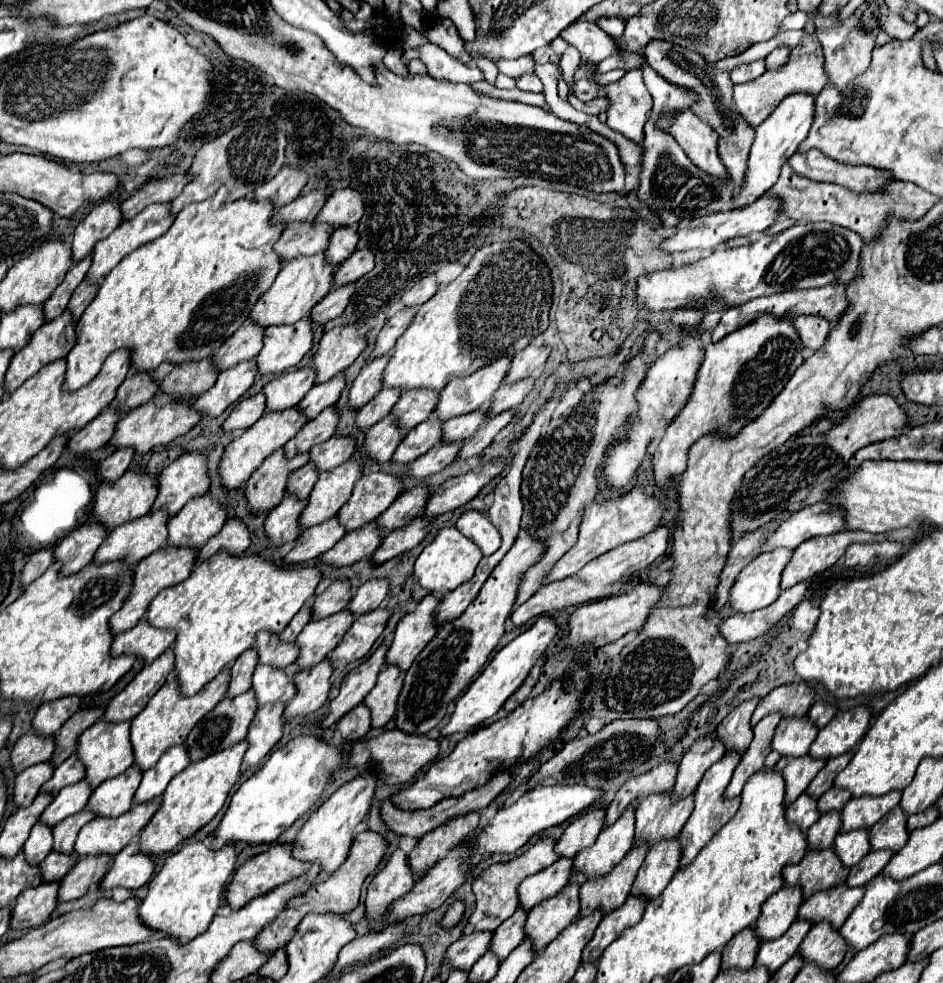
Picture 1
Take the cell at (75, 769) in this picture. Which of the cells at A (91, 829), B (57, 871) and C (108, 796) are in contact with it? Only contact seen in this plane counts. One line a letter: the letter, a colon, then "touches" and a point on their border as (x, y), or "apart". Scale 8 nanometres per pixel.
A: apart
B: apart
C: apart

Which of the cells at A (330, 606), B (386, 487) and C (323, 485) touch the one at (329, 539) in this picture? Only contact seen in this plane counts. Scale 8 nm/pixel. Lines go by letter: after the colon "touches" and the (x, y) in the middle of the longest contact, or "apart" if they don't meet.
A: apart
B: touches (340, 524)
C: touches (318, 523)

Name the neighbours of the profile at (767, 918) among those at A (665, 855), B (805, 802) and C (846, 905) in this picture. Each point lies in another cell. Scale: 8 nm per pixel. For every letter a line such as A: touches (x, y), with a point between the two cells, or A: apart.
A: apart
B: apart
C: touches (797, 909)

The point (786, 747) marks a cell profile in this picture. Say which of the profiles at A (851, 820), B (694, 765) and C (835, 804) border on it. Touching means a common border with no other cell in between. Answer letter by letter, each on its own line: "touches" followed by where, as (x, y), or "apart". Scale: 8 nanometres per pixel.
A: apart
B: apart
C: apart

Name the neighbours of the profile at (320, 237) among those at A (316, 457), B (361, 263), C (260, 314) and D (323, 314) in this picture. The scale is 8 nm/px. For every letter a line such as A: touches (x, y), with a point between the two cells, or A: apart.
A: apart
B: apart
C: touches (302, 255)
D: apart

